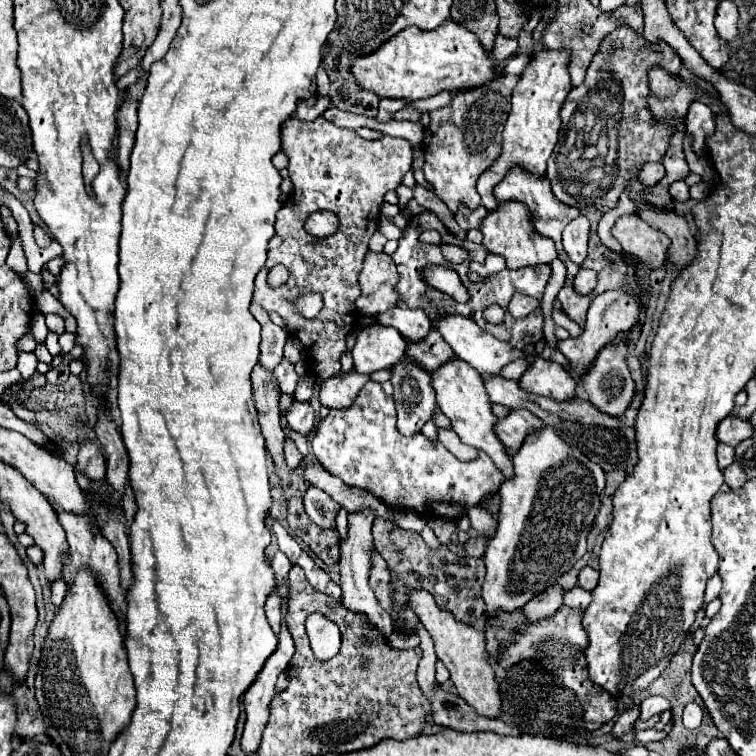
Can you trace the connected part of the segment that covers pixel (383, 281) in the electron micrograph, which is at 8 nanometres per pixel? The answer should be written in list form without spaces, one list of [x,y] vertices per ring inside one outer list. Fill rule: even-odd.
[[[369,253],[363,261],[359,273],[361,295],[357,299],[357,309],[363,315],[377,317],[391,307],[399,305],[399,293],[395,285],[399,281],[393,259],[387,253]]]

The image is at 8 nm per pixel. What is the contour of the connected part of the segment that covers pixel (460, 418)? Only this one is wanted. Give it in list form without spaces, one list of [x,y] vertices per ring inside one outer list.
[[[453,359],[451,363],[447,363],[447,367],[439,367],[439,371],[433,371],[431,381],[433,381],[433,389],[437,393],[437,405],[449,417],[451,429],[459,435],[459,439],[465,445],[471,445],[479,451],[485,451],[493,459],[495,467],[503,473],[503,477],[511,479],[513,477],[513,463],[511,463],[507,449],[503,447],[503,443],[499,443],[499,437],[493,431],[497,417],[491,411],[491,401],[485,391],[481,375],[473,367],[463,363],[461,359]]]

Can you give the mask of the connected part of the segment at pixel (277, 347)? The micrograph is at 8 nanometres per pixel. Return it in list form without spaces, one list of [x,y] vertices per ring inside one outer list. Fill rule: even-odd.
[[[251,303],[251,313],[261,323],[261,347],[259,347],[261,355],[259,355],[259,363],[267,371],[273,371],[283,359],[283,347],[285,347],[285,341],[287,341],[287,333],[281,327],[273,325],[267,311],[263,307],[259,307],[257,303]]]

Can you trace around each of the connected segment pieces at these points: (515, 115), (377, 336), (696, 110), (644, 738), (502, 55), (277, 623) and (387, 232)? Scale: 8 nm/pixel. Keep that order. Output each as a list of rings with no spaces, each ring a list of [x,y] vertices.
[[[541,49],[533,53],[527,69],[523,71],[511,99],[511,111],[505,121],[503,129],[503,151],[499,159],[491,165],[489,171],[483,173],[477,181],[477,191],[481,195],[481,205],[487,211],[495,211],[499,207],[499,201],[493,195],[493,187],[503,179],[511,167],[519,165],[527,173],[533,175],[545,175],[547,169],[547,159],[553,153],[553,147],[557,143],[557,131],[561,125],[559,119],[559,109],[571,91],[571,77],[567,71],[567,65],[571,61],[569,51],[551,51],[551,49]]]
[[[371,325],[359,331],[353,355],[353,369],[371,375],[379,369],[391,369],[403,355],[405,343],[399,339],[399,331],[387,325]]]
[[[693,101],[689,107],[689,113],[685,117],[685,125],[687,125],[687,133],[693,135],[693,151],[703,157],[707,151],[705,147],[705,137],[711,135],[711,129],[715,129],[715,119],[713,119],[713,111],[701,103],[701,101]]]
[[[669,721],[669,723],[663,727],[663,731],[657,731],[655,727],[651,727],[651,729],[645,729],[645,731],[637,731],[637,733],[635,733],[635,741],[637,741],[637,743],[663,741],[671,729],[673,729],[673,721]]]
[[[499,35],[499,37],[495,39],[493,49],[491,49],[493,57],[497,57],[499,61],[511,57],[515,51],[517,51],[517,39],[509,39],[509,37],[503,37],[503,35]]]
[[[273,593],[267,603],[265,603],[265,611],[267,611],[267,619],[271,629],[279,635],[279,627],[281,627],[281,597],[277,593]]]
[[[381,219],[381,223],[379,223],[379,231],[387,237],[387,239],[401,239],[401,229],[399,227],[395,227],[391,221],[387,221],[387,219]]]

